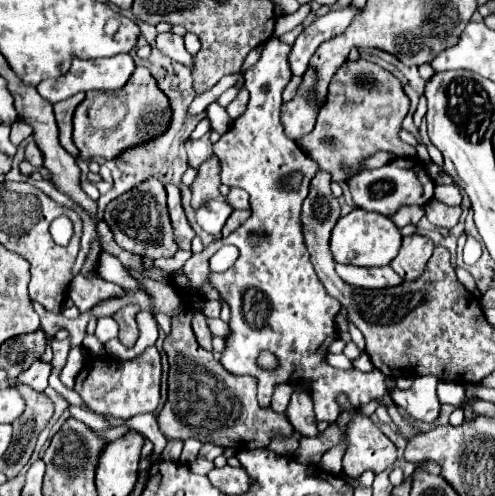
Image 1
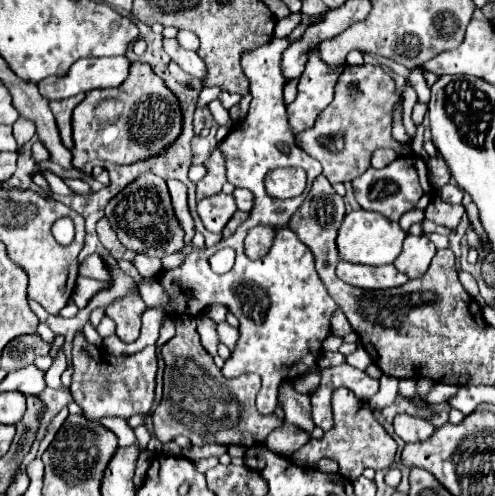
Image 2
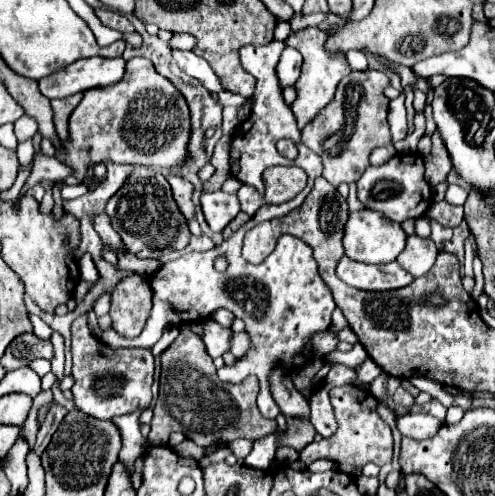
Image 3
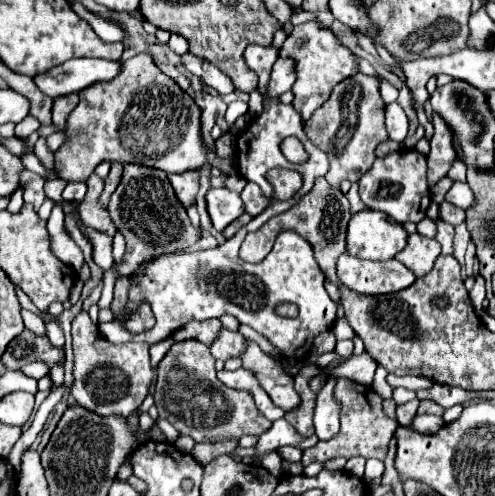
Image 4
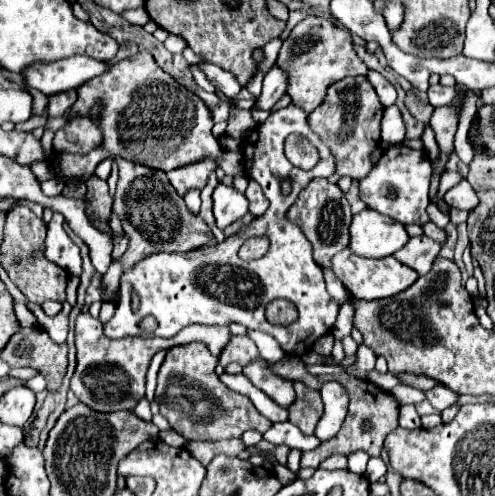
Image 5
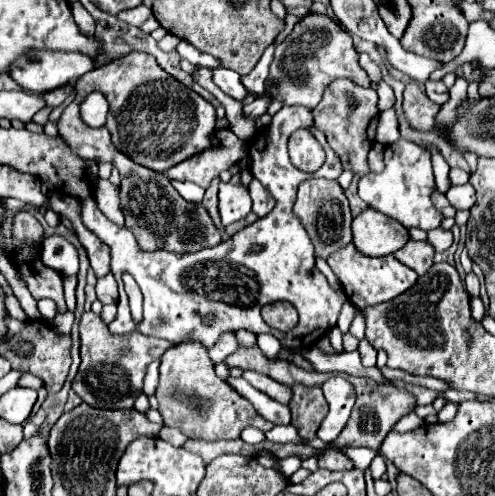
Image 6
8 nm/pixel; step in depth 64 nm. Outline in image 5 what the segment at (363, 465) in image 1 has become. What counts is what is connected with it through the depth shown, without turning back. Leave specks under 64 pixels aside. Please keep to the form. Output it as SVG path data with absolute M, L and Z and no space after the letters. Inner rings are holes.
M336 378L336 382L340 382L346 388L348 398L350 398L346 422L342 424L342 428L336 434L336 438L330 438L326 442L322 442L318 448L314 448L310 452L302 452L300 461L302 468L306 468L306 466L318 468L318 464L322 460L326 460L328 456L334 456L334 454L350 456L352 452L358 452L358 450L364 450L370 456L380 456L386 436L390 432L394 432L394 428L398 426L398 404L392 400L392 396L388 392L384 392L378 386L374 386L372 382L358 380L358 378L348 378L348 380Z

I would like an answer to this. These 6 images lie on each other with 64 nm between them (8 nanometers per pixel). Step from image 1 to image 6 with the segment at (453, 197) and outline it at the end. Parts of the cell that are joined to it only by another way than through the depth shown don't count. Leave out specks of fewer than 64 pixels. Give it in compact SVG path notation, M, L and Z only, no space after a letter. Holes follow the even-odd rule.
M472 184L450 186L450 190L446 192L446 198L456 210L470 210L476 204L476 194L474 194Z

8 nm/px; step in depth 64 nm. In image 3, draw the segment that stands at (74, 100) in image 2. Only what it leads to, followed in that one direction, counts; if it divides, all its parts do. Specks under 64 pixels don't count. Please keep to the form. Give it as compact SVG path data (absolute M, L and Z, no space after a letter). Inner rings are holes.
M82 94L64 98L64 100L54 100L52 102L52 110L54 110L54 124L56 124L56 132L60 140L68 140L68 118L72 114L72 110L78 106L78 102L82 100Z

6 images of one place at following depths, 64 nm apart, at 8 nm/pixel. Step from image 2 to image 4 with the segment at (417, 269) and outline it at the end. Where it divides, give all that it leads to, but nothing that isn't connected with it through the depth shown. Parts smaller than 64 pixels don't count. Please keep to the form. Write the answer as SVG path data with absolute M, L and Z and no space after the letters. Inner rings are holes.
M412 234L408 236L406 248L396 254L396 260L400 260L416 276L424 276L432 270L438 254L440 254L440 244L434 238Z

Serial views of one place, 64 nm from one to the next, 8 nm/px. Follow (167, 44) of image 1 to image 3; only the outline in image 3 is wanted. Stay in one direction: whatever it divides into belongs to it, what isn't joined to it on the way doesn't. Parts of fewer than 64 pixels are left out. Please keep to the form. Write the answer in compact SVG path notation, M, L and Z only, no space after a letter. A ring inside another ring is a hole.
M172 48L172 58L176 60L176 64L192 78L200 80L200 84L208 90L208 92L214 92L218 94L222 90L220 86L220 80L216 78L216 74L212 72L212 68L208 66L208 62L200 56L196 56L194 52L186 52L186 50L176 50Z

